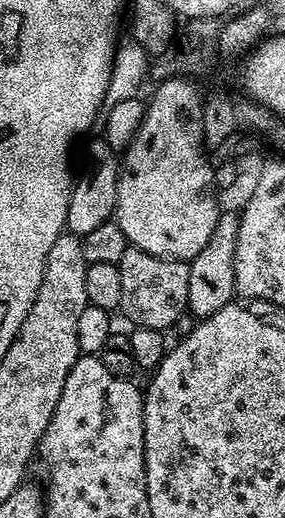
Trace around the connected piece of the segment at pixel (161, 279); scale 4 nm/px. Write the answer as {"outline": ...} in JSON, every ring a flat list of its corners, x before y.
{"outline":[[130,246,126,254,122,254,119,265,122,274,122,302,119,311,125,312,133,320,133,325,168,330,180,315,185,315,190,290,190,274,185,261,155,256]]}

